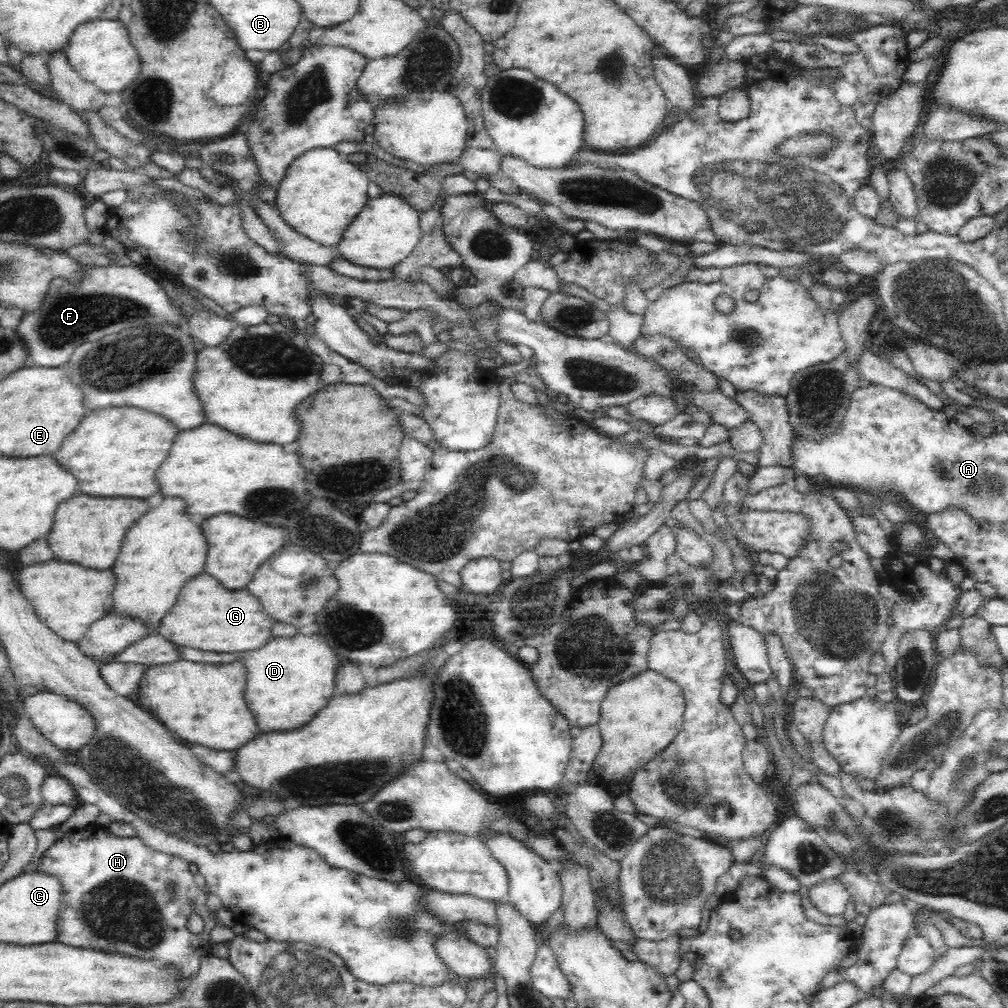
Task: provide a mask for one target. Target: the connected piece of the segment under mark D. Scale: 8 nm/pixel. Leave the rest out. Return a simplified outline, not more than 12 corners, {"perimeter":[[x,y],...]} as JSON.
{"perimeter":[[316,634],[247,650],[244,699],[259,733],[299,731],[334,696]]}

